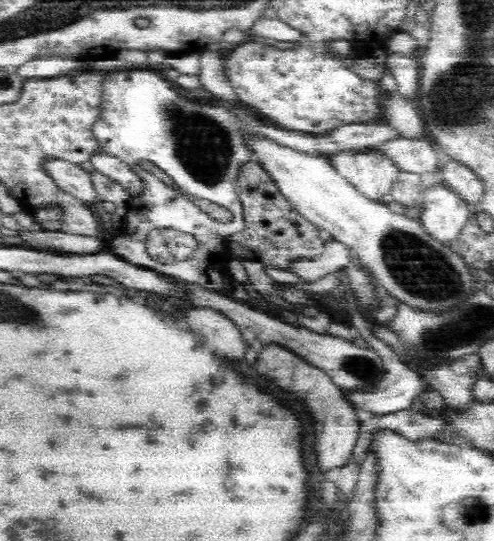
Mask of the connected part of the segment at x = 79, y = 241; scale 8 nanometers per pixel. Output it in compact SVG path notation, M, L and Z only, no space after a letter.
M22 232L24 238L28 238L28 242L34 244L42 244L42 246L52 246L60 252L66 254L98 254L104 248L102 240L91 236L63 234L62 232Z

